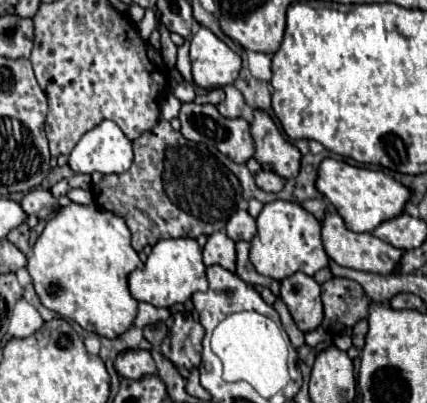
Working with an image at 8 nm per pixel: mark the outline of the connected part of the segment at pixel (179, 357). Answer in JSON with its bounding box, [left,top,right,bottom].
[161,313,205,373]

